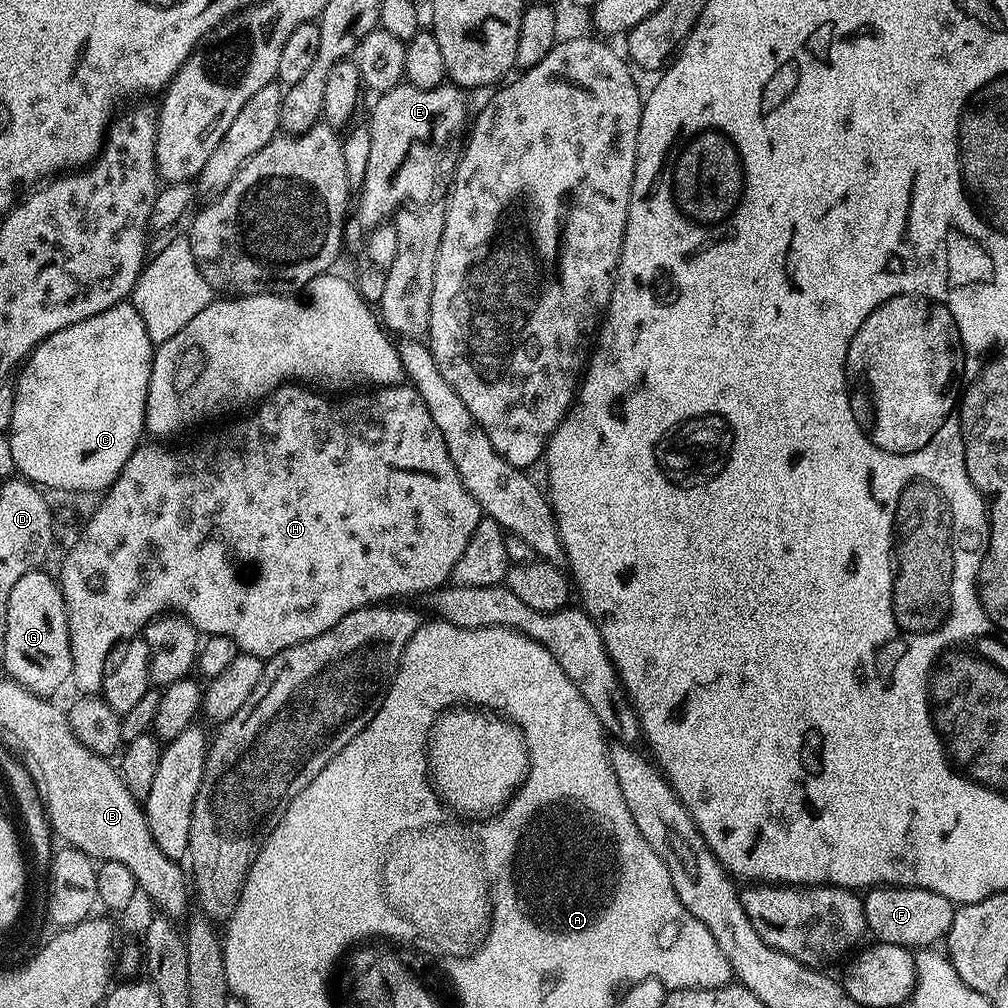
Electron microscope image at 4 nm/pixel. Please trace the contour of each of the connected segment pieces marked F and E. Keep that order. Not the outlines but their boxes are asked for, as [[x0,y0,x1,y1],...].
[[862,886,956,950],[344,82,470,249]]

